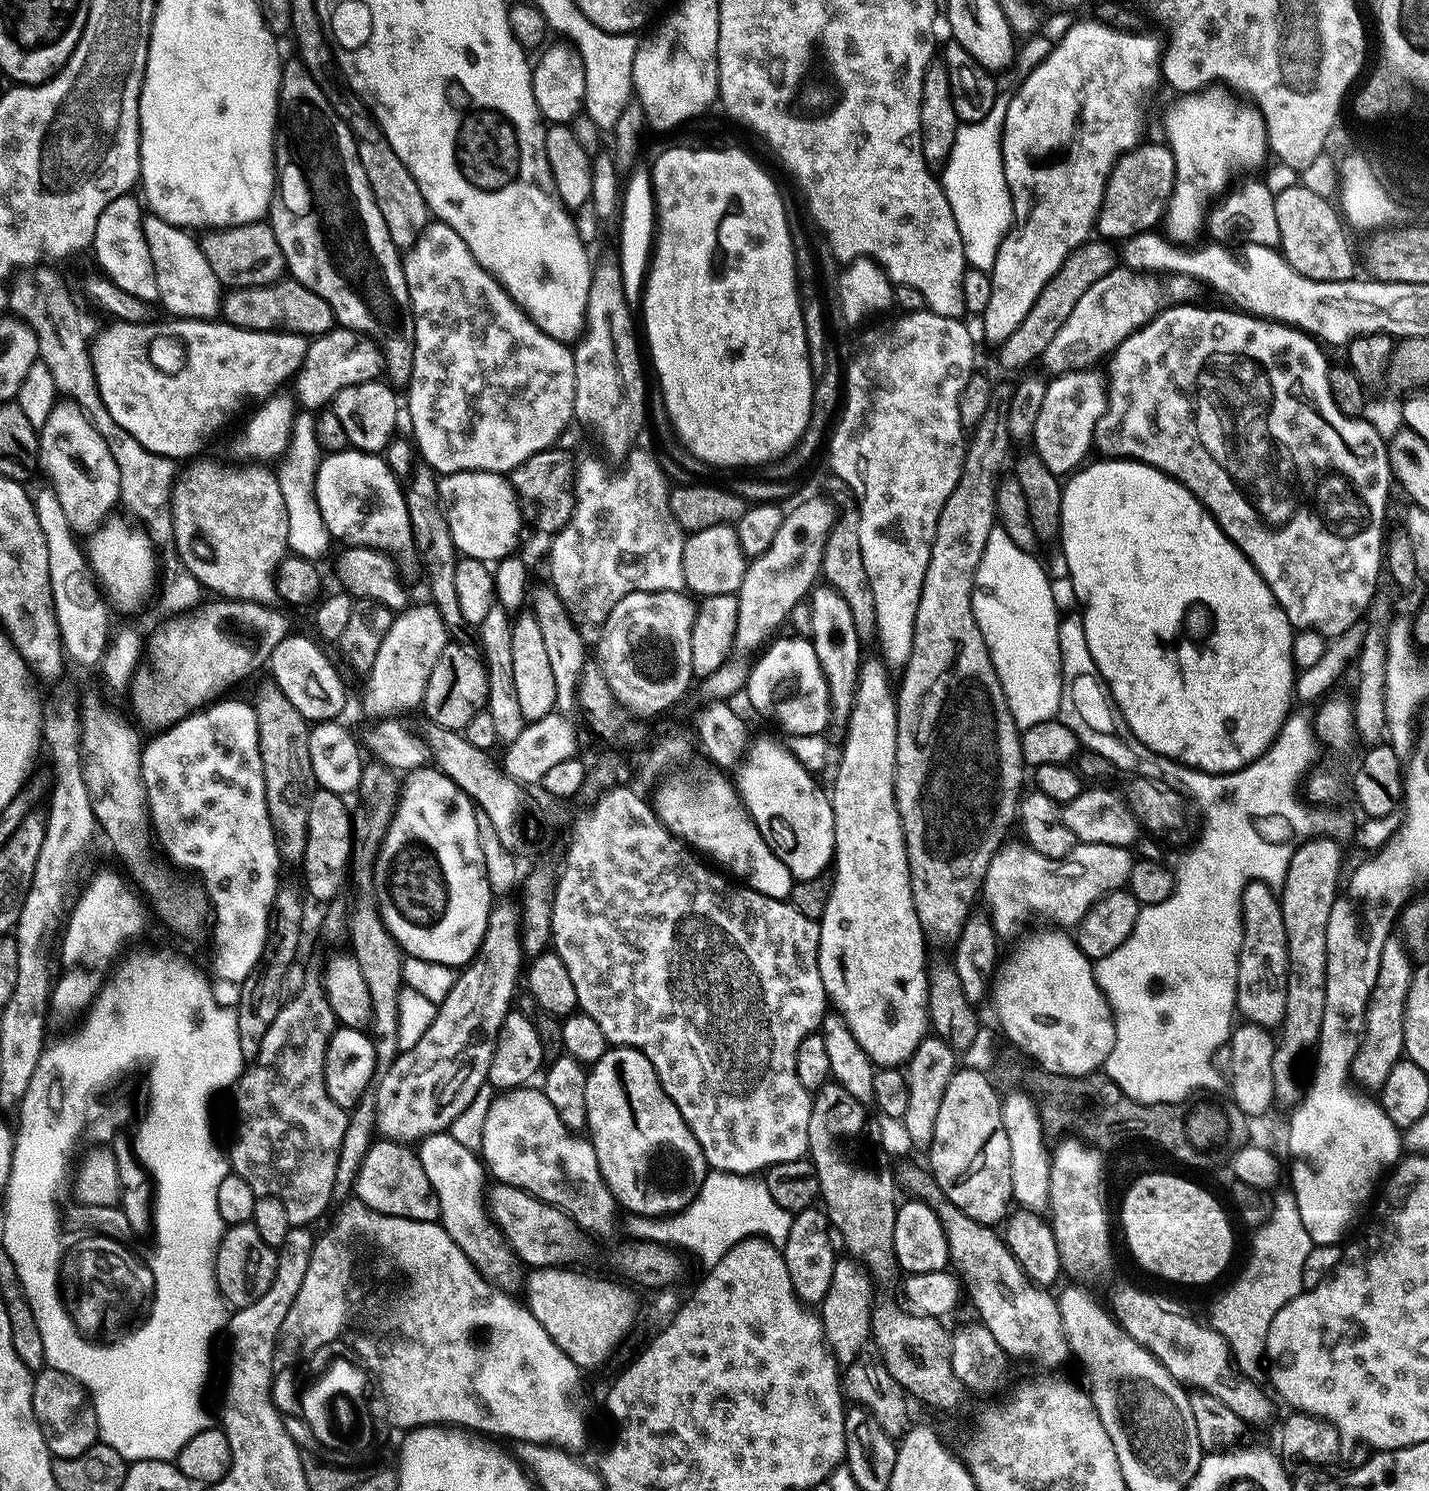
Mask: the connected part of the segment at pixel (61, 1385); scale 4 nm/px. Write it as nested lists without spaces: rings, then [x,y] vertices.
[[[47,1366],[35,1373],[33,1382],[33,1408],[38,1418],[38,1426],[46,1438],[46,1446],[53,1457],[74,1458],[82,1454],[91,1444],[97,1443],[98,1429],[96,1411],[87,1392],[74,1378]]]

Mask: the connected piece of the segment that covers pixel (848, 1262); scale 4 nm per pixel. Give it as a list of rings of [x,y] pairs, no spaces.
[[[851,1258],[837,1259],[834,1274],[830,1278],[830,1290],[826,1290],[826,1298],[818,1305],[818,1315],[824,1327],[824,1341],[828,1344],[828,1351],[836,1357],[841,1365],[848,1366],[865,1351],[864,1343],[869,1343],[872,1334],[872,1286],[869,1275],[857,1261]]]

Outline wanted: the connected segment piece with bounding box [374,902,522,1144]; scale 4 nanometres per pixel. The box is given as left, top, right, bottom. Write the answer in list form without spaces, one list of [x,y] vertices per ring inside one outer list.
[[[508,902],[497,903],[488,915],[488,929],[482,938],[476,959],[457,975],[450,994],[446,994],[446,998],[436,1009],[436,1017],[430,1022],[430,1030],[426,1030],[426,1034],[422,1034],[422,1038],[418,1038],[418,1042],[414,1042],[410,1050],[400,1052],[391,1066],[383,1069],[374,1088],[375,1131],[383,1139],[410,1144],[432,1133],[447,1131],[456,1117],[474,1102],[479,1088],[486,1083],[500,1027],[517,995],[516,979],[519,976],[521,979],[522,976],[518,910],[513,903],[504,903]]]

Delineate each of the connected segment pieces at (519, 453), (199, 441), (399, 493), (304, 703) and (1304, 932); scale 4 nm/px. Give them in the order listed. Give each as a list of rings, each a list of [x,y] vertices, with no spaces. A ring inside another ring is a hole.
[[[458,234],[452,236],[419,236],[402,256],[404,262],[404,277],[410,294],[410,306],[414,318],[414,366],[412,377],[408,379],[406,391],[408,391],[408,404],[406,400],[406,420],[412,423],[411,439],[414,441],[415,451],[423,458],[423,463],[436,474],[445,474],[460,471],[492,471],[510,474],[526,458],[538,454],[542,450],[553,447],[556,440],[564,432],[568,423],[572,424],[575,410],[575,358],[573,349],[563,340],[550,338],[539,328],[533,320],[508,297],[508,292],[498,281],[480,282],[480,271],[484,268],[470,254],[466,242],[458,238]],[[482,330],[494,332],[494,348],[490,348],[492,340],[486,336],[482,338]]]
[[[164,318],[161,324],[157,322],[149,322],[146,324],[125,324],[123,322],[112,322],[109,328],[94,336],[90,344],[92,353],[92,369],[94,370],[94,378],[96,385],[100,391],[102,402],[106,406],[106,410],[110,410],[110,416],[114,418],[114,422],[118,422],[118,426],[122,426],[122,430],[126,430],[126,434],[134,434],[134,438],[138,438],[138,442],[142,442],[142,446],[146,446],[146,450],[150,450],[156,456],[169,456],[171,460],[177,462],[187,461],[189,458],[196,458],[201,455],[200,452],[204,448],[204,440],[208,440],[223,424],[228,424],[232,420],[232,416],[236,416],[243,410],[247,404],[251,406],[259,406],[271,396],[277,395],[281,391],[280,388],[284,383],[291,381],[296,373],[300,371],[302,362],[306,358],[306,350],[308,349],[310,340],[307,336],[300,336],[297,332],[255,332],[254,330],[242,330],[234,327],[233,324],[227,322],[217,322],[211,320],[190,320],[187,318]]]
[[[359,450],[327,453],[317,466],[316,498],[324,529],[333,541],[341,540],[341,545],[354,548],[373,548],[404,564],[417,559],[405,489],[383,455]]]
[[[289,634],[285,640],[278,642],[272,651],[270,661],[271,679],[290,698],[294,710],[302,714],[302,718],[309,722],[332,722],[344,708],[348,696],[344,693],[344,680],[338,669],[332,665],[332,660],[308,636]]]
[[[1313,838],[1307,840],[1306,843],[1300,845],[1296,849],[1296,853],[1290,858],[1290,866],[1286,870],[1286,878],[1278,892],[1278,899],[1280,901],[1280,909],[1282,910],[1282,922],[1286,926],[1286,946],[1292,952],[1326,952],[1326,922],[1334,919],[1334,912],[1332,907],[1336,904],[1336,883],[1340,880],[1340,848],[1332,840],[1320,840],[1321,838]]]

